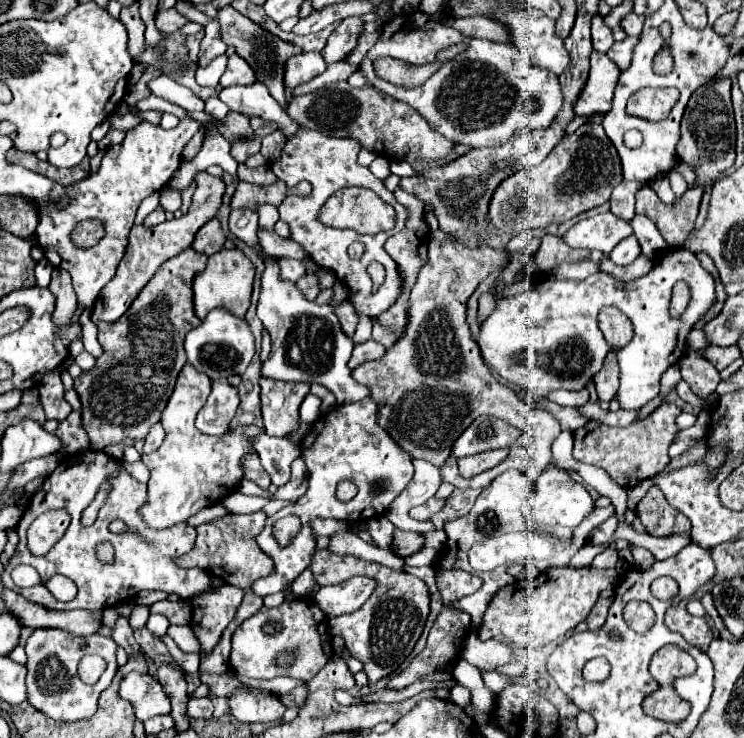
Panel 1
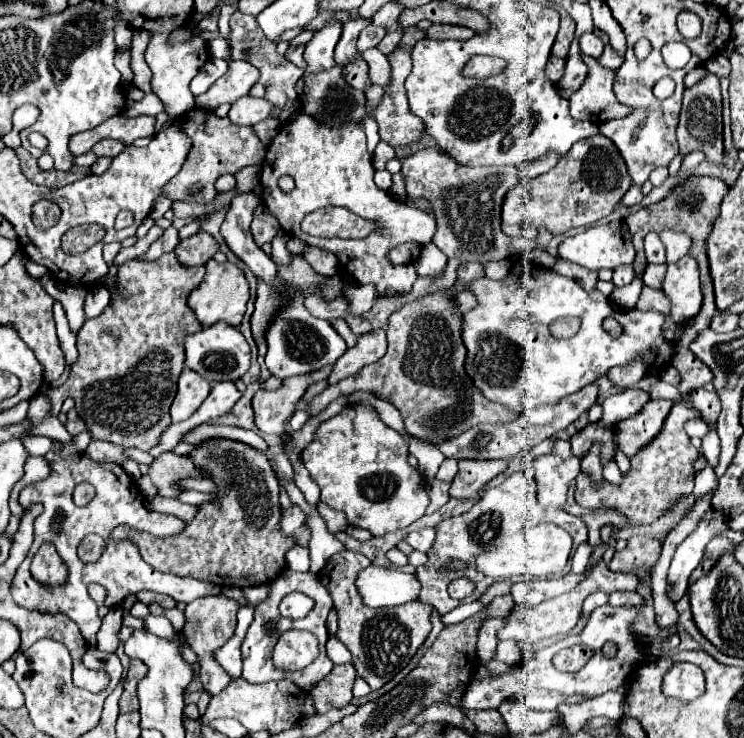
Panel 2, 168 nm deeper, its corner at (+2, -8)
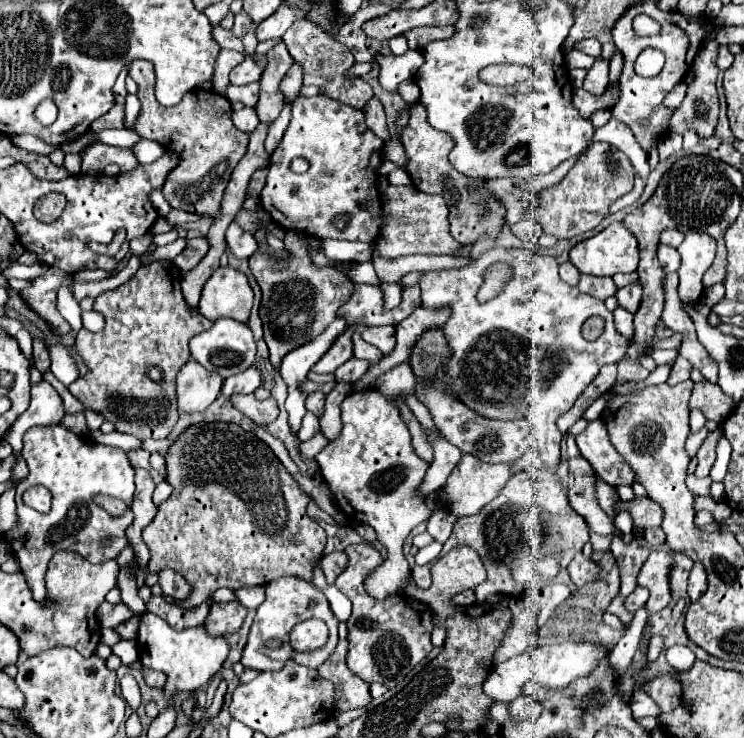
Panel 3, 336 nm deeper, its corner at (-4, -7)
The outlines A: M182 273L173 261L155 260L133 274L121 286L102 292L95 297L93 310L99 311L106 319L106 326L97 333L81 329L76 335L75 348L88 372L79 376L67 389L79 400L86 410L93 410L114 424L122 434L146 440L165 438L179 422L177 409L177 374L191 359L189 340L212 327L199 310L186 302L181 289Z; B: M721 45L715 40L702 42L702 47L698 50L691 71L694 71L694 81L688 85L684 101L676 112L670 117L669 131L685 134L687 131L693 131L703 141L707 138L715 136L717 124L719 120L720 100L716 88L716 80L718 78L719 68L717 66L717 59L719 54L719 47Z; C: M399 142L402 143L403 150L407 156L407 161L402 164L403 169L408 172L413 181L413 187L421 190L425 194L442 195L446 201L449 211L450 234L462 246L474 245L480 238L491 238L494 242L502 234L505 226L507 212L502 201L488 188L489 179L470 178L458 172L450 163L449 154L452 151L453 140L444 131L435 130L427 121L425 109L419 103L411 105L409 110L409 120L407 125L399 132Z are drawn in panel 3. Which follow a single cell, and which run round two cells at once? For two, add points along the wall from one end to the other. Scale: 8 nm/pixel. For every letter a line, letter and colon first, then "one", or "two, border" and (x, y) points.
A: one
B: one
C: one

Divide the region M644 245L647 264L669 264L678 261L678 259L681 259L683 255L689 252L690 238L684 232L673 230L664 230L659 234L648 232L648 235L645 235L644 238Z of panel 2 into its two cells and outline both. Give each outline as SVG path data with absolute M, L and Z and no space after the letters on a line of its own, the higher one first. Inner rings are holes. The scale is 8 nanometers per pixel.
M664 230L659 236L666 250L667 264L678 261L689 252L690 238L684 232Z
M648 232L644 238L647 264L667 264L666 250L661 237L656 232Z

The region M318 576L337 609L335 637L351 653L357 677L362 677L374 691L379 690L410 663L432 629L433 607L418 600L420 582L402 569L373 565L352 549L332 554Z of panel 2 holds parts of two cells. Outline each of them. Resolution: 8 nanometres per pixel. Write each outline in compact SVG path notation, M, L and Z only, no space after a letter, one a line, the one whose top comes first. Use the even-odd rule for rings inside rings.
M344 549L332 554L318 576L332 597L333 607L337 609L338 628L335 637L344 642L351 653L351 662L357 677L362 677L376 691L402 671L426 641L432 629L430 619L433 607L420 600L390 608L366 607L356 590L355 581L359 572L370 565L371 561L362 553Z
M373 564L359 572L355 584L362 604L371 608L390 608L417 601L421 591L415 575Z

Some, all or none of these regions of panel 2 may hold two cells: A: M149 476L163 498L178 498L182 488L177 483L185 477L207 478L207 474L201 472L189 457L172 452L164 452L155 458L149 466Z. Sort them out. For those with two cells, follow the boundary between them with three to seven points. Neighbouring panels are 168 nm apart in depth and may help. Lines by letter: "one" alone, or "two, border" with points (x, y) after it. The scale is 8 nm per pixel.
A: one

